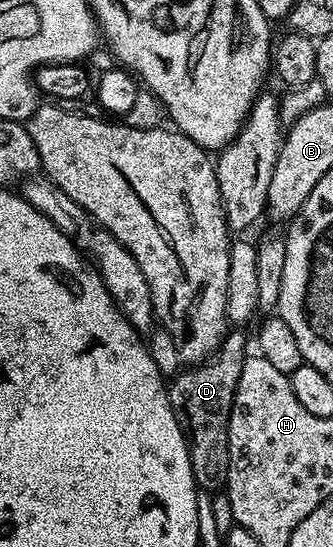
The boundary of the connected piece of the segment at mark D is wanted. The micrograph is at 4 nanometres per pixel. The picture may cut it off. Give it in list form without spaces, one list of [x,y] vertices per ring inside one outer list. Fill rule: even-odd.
[[[231,329],[224,334],[223,344],[205,363],[188,366],[170,380],[167,396],[173,413],[187,438],[189,461],[193,465],[195,485],[203,493],[219,493],[226,488],[229,473],[229,417],[235,404],[237,381],[247,339],[242,330]]]

